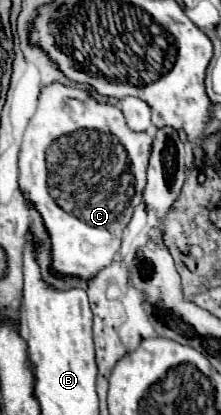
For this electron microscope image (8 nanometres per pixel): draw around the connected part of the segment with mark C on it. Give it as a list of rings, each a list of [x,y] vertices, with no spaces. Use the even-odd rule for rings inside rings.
[[[53,83],[41,91],[37,111],[29,121],[21,141],[19,185],[27,199],[43,215],[45,227],[51,235],[51,271],[57,275],[77,275],[81,279],[91,279],[97,271],[115,259],[115,253],[121,245],[121,233],[131,221],[133,209],[141,203],[147,159],[151,153],[151,137],[147,133],[131,131],[119,107],[97,103],[89,95],[83,99],[83,95],[87,93],[77,93],[73,87],[63,87],[59,83]],[[131,167],[137,167],[137,175],[131,171]]]

